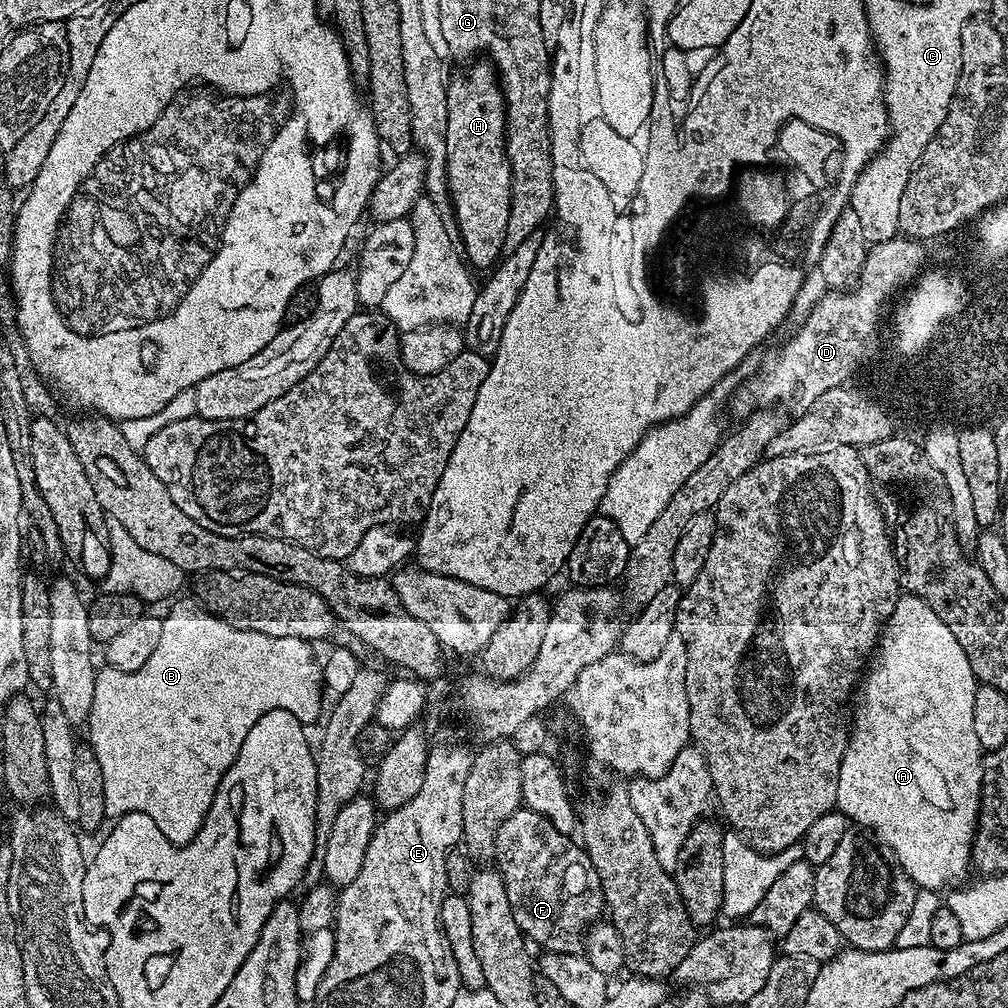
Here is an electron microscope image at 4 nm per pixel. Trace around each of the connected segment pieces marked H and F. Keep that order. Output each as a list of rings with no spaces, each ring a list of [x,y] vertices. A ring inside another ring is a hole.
[[[473,63],[464,76],[454,76],[448,83],[446,96],[446,178],[448,198],[452,206],[452,216],[460,227],[459,243],[467,263],[473,269],[491,269],[501,259],[505,251],[506,226],[510,222],[512,205],[512,162],[506,161],[500,152],[501,119],[505,116],[504,93],[498,83],[496,69],[491,63]]]
[[[523,806],[498,826],[494,860],[506,882],[506,894],[510,894],[514,922],[544,952],[579,953],[586,925],[599,921],[606,908],[598,870],[574,841],[572,836],[554,830],[542,814]]]

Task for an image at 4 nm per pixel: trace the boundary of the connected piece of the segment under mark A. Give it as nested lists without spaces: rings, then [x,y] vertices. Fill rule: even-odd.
[[[901,595],[890,614],[888,623],[882,629],[882,635],[870,657],[870,667],[859,685],[858,695],[854,700],[856,717],[853,715],[850,720],[848,749],[844,752],[838,774],[836,808],[843,816],[848,817],[853,825],[871,833],[891,853],[895,863],[899,864],[900,869],[912,879],[913,884],[927,886],[932,890],[948,890],[953,886],[963,885],[967,881],[964,879],[968,876],[968,868],[970,872],[972,837],[976,835],[976,821],[980,819],[980,788],[984,784],[982,749],[977,736],[974,735],[974,694],[977,687],[978,681],[974,670],[970,670],[966,650],[962,650],[954,634],[950,634],[950,626],[946,626],[946,622],[942,622],[942,618],[938,618],[938,614],[934,614],[934,610],[930,610],[928,604],[921,604],[917,596]]]

